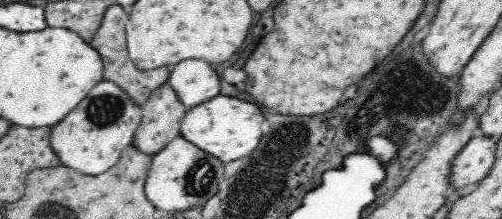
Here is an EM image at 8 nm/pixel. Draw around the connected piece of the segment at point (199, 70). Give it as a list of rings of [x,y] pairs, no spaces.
[[[181,61],[171,67],[168,82],[188,110],[213,99],[221,89],[217,73],[203,61]]]

